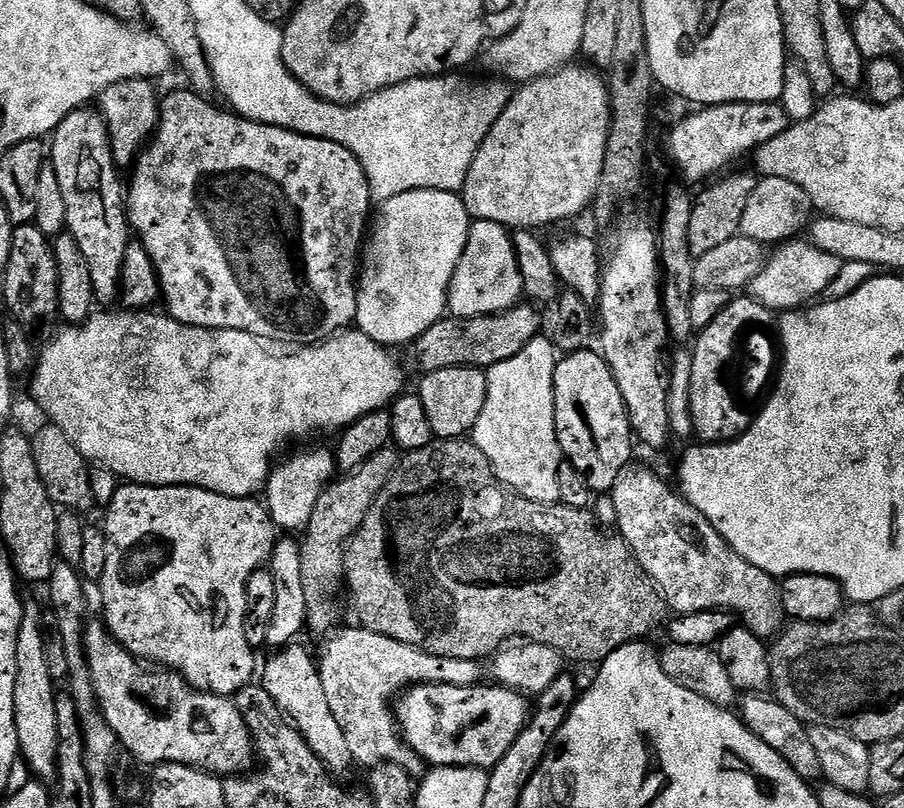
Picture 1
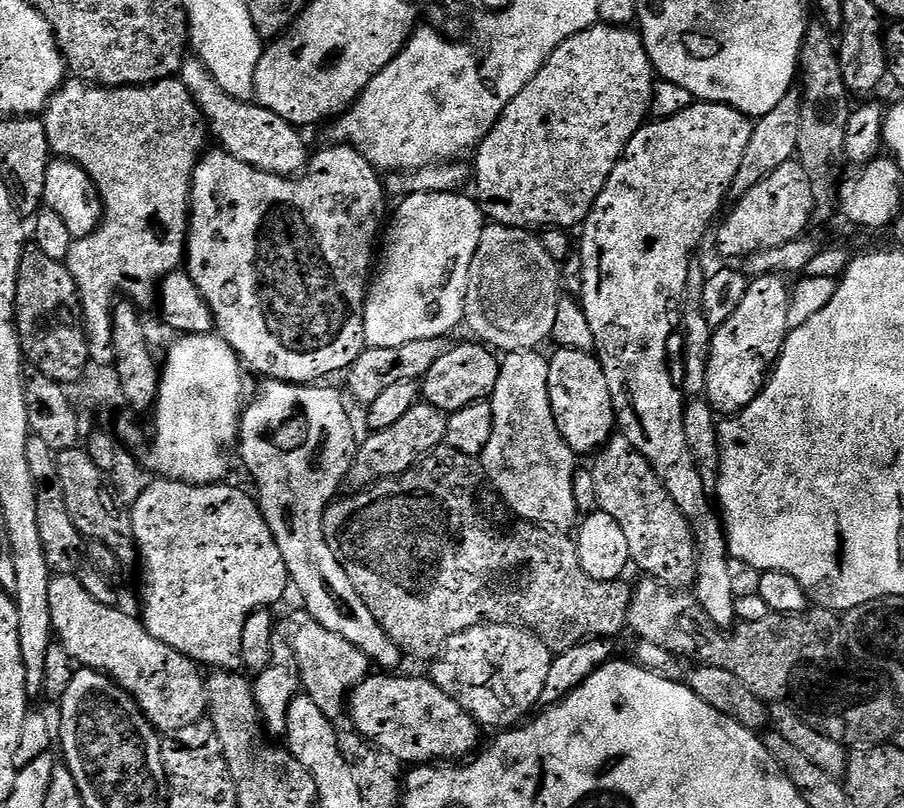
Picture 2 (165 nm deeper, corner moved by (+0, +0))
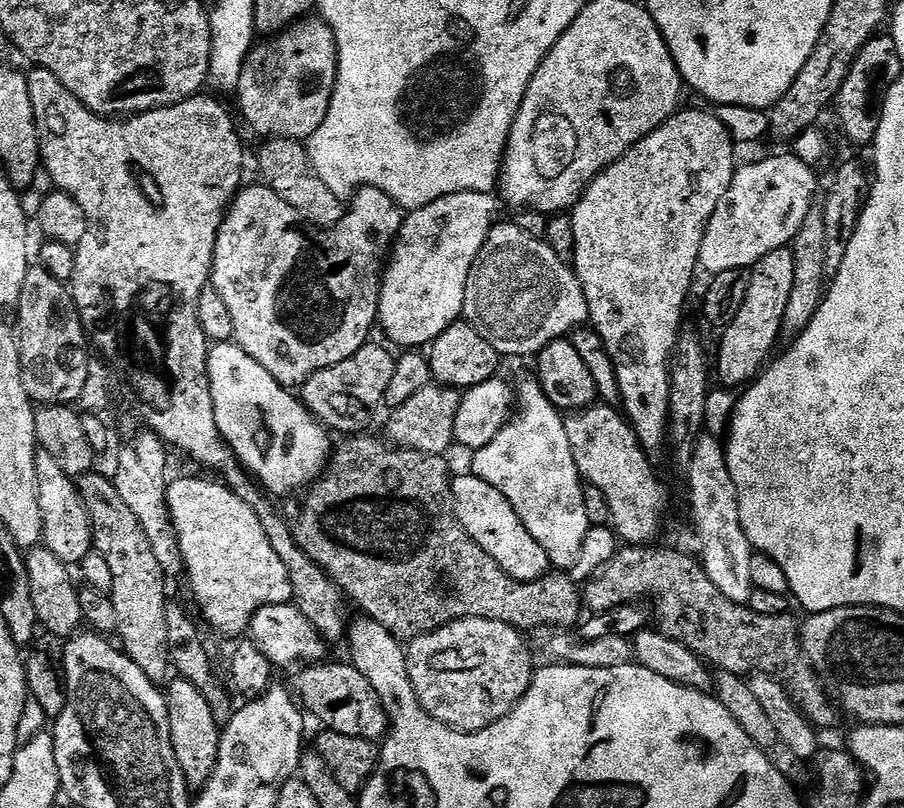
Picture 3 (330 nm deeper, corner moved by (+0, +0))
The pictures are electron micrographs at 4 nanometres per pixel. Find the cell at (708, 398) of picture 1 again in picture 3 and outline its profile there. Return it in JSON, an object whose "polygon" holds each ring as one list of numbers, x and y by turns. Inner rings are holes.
{"polygon":[[791,247,779,248,762,258,751,269,752,281,746,302,738,310,738,318,723,329,724,353,720,356,720,380,728,388,743,389,751,385,765,371,772,347,781,339,782,318,786,314,786,302,794,290,794,254]]}

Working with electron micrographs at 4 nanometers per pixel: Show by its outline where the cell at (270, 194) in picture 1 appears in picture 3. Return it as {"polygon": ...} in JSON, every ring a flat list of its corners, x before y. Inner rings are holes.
{"polygon":[[255,183,237,191,220,222,210,286,222,294,222,302,226,302,230,318,234,318,235,343,283,388,296,390,318,370,346,362,350,354,369,343,368,335,378,324,380,283,384,281,386,261,406,212,376,188,357,188,334,231,325,235,325,240,312,240,310,233,300,229,302,221,294,206,282,202,263,183]]}

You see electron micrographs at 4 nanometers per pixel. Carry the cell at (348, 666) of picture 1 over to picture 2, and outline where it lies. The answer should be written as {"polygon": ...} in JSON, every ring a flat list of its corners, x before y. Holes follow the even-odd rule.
{"polygon":[[297,610,288,620,288,645,294,650,294,658,298,658,298,670,303,691,314,698,318,710,326,714,334,722,339,721,346,712,346,697,356,685,370,675,370,661,358,646,346,642,337,632,326,630,316,619,303,610]]}

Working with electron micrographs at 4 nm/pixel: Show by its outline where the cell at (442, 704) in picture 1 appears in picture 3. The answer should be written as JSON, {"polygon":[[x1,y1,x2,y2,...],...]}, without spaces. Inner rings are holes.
{"polygon":[[317,662,301,667,296,676,294,695,305,713,317,716,324,723,323,727,330,732,346,734,350,738,362,738,373,742,383,741,389,726,388,715,374,694,374,686,352,665,328,664]]}

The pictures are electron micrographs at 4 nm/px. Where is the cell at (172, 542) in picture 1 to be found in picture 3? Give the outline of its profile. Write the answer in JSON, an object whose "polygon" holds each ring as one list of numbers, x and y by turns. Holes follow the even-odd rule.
{"polygon":[[184,476,181,480,173,479,168,485,168,513,172,519,172,529,176,532,177,540,180,541,180,553,184,559,183,575,188,576,188,588,192,591,192,596,196,599,201,614,204,615,203,623,205,625,208,623,214,631,221,632,224,636,240,638,249,631,252,615,258,610,271,604,286,604,292,600,290,574,286,574,286,566,283,564,282,558,278,558,278,553,270,546,270,542,266,538,266,530,262,530,262,522,258,522,258,514,254,514,254,510,250,510,250,506,246,506,246,502,242,502,242,498,238,498,238,494,232,491,227,484,212,480,199,480,196,476]]}

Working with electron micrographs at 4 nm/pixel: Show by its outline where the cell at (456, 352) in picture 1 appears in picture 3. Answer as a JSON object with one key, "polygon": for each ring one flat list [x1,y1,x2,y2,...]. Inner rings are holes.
{"polygon":[[363,344,346,362,338,362,332,368,318,370,302,385,302,399,314,419,333,433,356,434,372,420,379,408,385,407,386,386,394,374,397,357,391,356,380,344]]}

